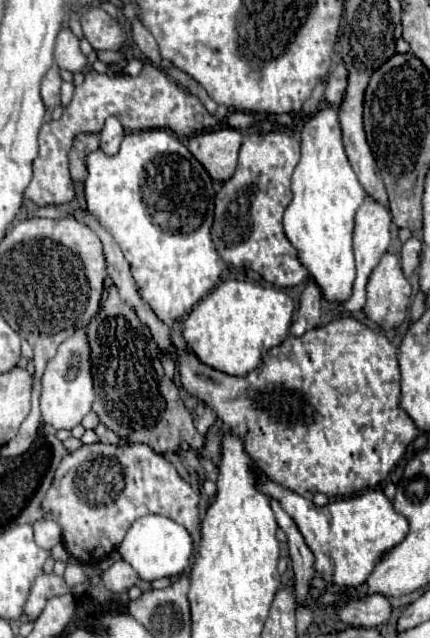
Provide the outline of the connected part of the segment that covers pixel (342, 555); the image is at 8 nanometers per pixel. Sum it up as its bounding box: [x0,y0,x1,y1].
[259,476,409,588]

